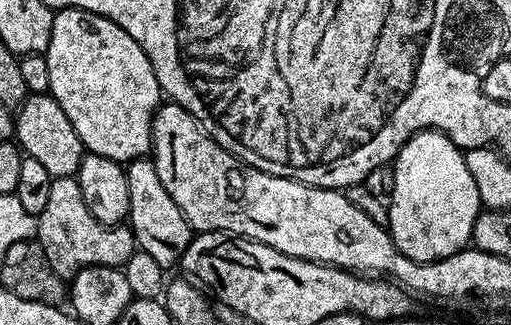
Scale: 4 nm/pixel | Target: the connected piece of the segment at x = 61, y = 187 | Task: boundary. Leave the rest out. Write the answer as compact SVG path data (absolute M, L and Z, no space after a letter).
M77 176L55 177L48 204L36 215L36 240L44 247L52 271L64 279L72 279L84 267L104 265L113 269L125 266L126 260L136 252L134 233L125 224L105 225L88 211L84 195L80 195Z

